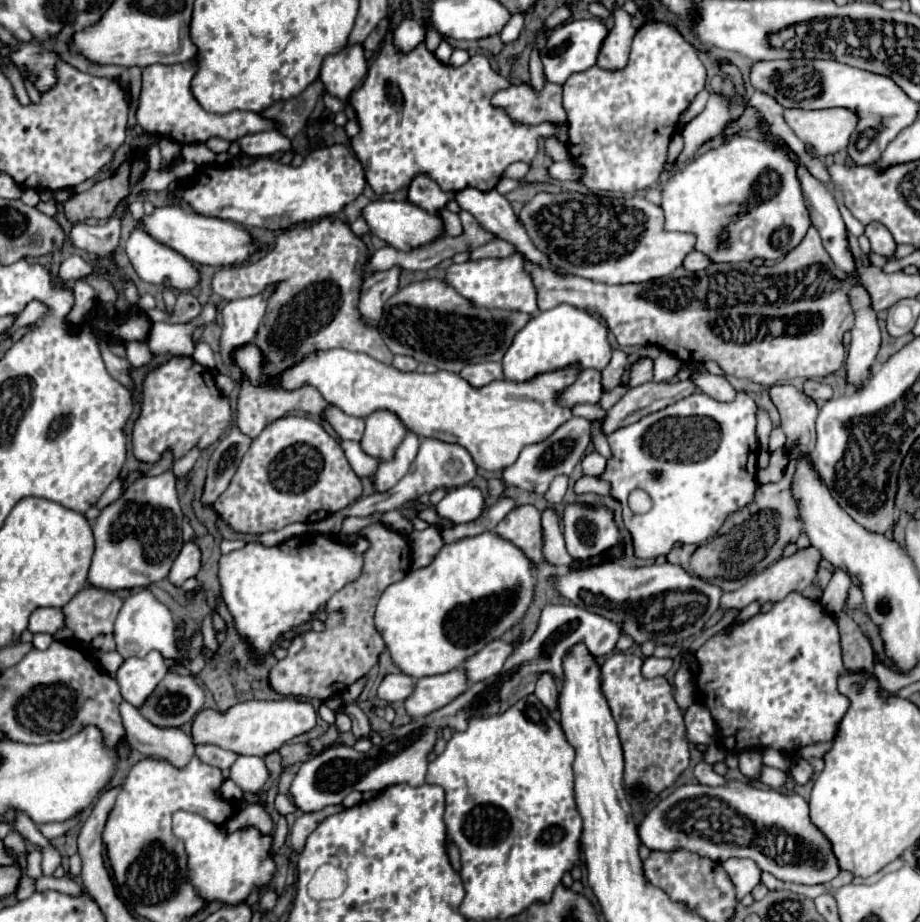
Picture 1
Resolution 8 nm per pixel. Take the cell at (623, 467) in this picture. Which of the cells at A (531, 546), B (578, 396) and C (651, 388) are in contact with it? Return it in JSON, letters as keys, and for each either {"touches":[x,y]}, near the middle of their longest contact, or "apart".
{"A":"apart","B":"apart","C":{"touches":[652,412]}}

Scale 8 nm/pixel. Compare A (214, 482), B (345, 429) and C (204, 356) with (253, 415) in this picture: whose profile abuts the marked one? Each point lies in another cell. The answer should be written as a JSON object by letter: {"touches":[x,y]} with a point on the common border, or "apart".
{"A":{"touches":[243,432]},"B":{"touches":[322,410]},"C":"apart"}

